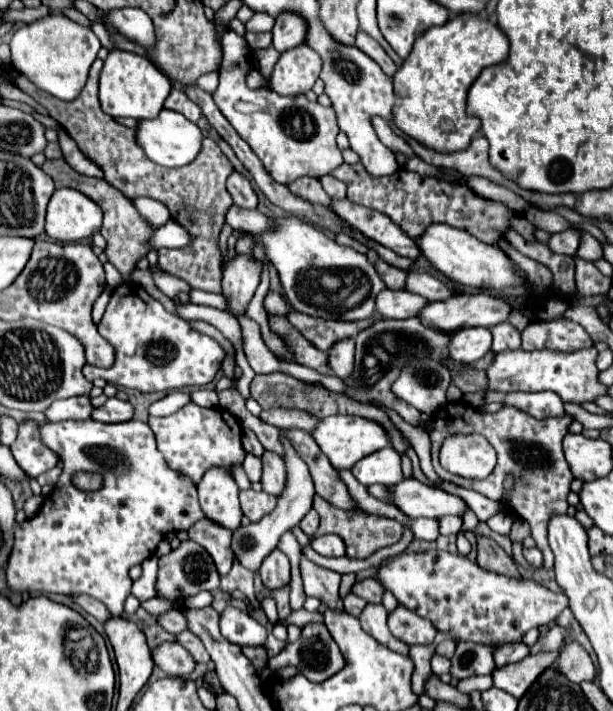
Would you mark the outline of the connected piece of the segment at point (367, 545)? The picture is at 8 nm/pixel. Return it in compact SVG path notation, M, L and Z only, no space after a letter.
M318 495L314 497L314 505L312 505L318 515L320 515L320 529L314 537L318 537L320 533L336 533L338 537L342 537L344 545L346 545L346 557L354 557L354 559L366 559L370 557L374 551L394 545L402 539L402 525L398 521L386 519L386 517L376 517L376 515L368 515L364 511L340 511L336 507L332 507L330 503L326 503L324 499L320 499Z

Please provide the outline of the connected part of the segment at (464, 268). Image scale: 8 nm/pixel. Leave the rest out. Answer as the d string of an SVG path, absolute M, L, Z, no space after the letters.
M436 223L426 227L426 231L422 233L422 239L418 241L418 249L432 267L436 267L440 273L444 273L448 279L456 283L462 283L468 287L488 287L488 289L522 285L520 277L514 273L514 263L508 259L508 255L502 249L490 247L474 239L470 233L462 229L454 229L446 223Z

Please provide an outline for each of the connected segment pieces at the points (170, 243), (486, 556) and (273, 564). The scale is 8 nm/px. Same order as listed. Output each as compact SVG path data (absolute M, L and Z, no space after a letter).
M170 219L165 225L159 227L149 239L151 250L160 248L184 248L190 244L190 235L176 221Z
M476 537L478 543L478 559L476 563L480 567L486 567L488 571L506 575L506 577L520 577L518 567L512 557L506 555L506 551L490 537Z
M274 549L264 559L264 563L258 569L258 573L262 577L262 583L268 589L280 589L280 587L290 583L290 561L288 561L288 557L280 549Z

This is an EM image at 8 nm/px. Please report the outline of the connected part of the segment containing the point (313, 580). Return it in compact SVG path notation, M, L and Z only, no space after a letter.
M304 555L300 557L300 573L306 595L318 597L328 609L344 609L342 599L338 597L340 573L318 567L312 561L308 561Z

